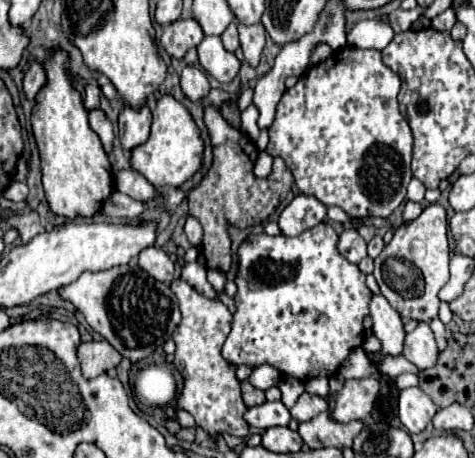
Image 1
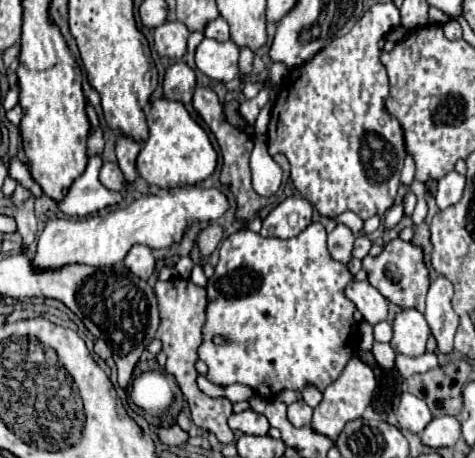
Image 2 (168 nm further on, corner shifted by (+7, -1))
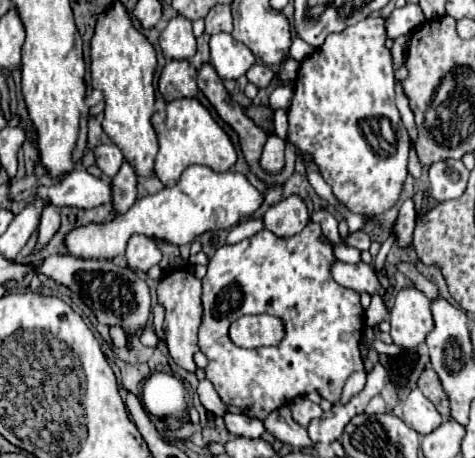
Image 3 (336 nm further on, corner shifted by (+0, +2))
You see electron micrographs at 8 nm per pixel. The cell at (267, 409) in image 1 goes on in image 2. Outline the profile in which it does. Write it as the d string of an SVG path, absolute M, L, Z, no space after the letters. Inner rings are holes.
M246 409L238 415L232 415L228 419L228 425L230 425L232 431L242 431L246 435L266 435L268 429L270 429L266 417L252 411L252 409Z

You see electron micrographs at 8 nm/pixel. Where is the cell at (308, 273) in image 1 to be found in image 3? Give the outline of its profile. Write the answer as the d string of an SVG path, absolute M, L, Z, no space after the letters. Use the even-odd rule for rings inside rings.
M309 222L299 234L291 238L279 238L263 228L251 238L217 248L203 278L203 322L199 328L199 348L209 360L205 374L225 404L249 408L251 416L265 420L267 412L289 404L297 396L305 396L313 390L317 390L325 400L333 404L339 402L345 380L353 372L363 370L359 340L363 336L365 318L359 304L359 294L339 286L333 280L333 264L333 248L323 242L323 232L315 222ZM245 314L271 314L281 318L285 326L285 338L271 348L237 348L229 340L227 330L231 322Z

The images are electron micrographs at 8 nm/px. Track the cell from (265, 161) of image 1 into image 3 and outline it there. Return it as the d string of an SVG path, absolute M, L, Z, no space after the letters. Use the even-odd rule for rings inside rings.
M269 134L265 146L263 146L263 154L261 154L261 168L269 174L279 174L285 168L285 158L283 158L283 150L285 150L285 142L277 136L277 134Z

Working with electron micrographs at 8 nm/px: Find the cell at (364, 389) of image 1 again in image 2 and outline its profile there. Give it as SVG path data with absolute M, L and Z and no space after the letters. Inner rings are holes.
M352 355L352 359L348 361L348 367L344 367L340 379L336 383L332 383L326 391L324 391L324 399L322 403L314 409L314 417L312 417L312 423L310 427L320 433L320 435L326 435L330 439L336 439L338 433L344 429L344 425L352 419L358 419L362 417L364 409L370 405L372 401L372 395L374 395L374 389L376 389L376 379L374 379L374 373L370 369L368 363L364 363L358 355Z

